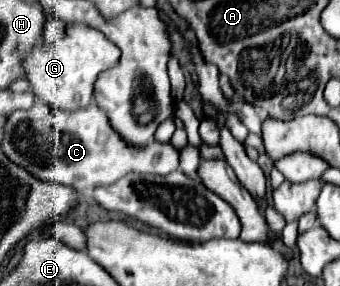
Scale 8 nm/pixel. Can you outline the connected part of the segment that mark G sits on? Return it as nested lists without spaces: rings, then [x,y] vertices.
[[[70,23],[66,27],[64,39],[56,41],[54,45],[34,45],[34,49],[24,55],[22,67],[38,99],[48,103],[52,109],[78,109],[80,105],[92,103],[92,91],[98,73],[116,65],[118,57],[120,49],[102,33],[84,23]]]

